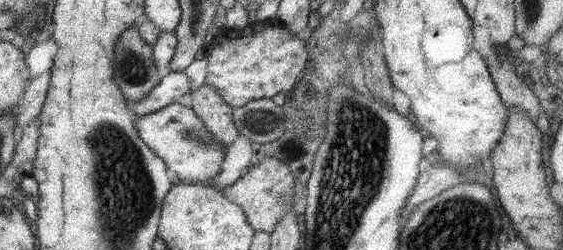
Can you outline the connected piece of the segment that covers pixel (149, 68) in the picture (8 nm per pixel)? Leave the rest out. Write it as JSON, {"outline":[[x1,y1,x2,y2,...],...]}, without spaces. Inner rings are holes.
{"outline":[[137,25,126,28,126,31,120,34,120,38,118,38,114,47,116,47,116,50,114,50,114,61,116,63,113,67,113,81,122,89,122,93,124,93,128,102,138,102,146,94,150,94,150,91,154,90,162,79,162,74,158,72,154,65,153,48,149,47,149,43,142,39]]}

